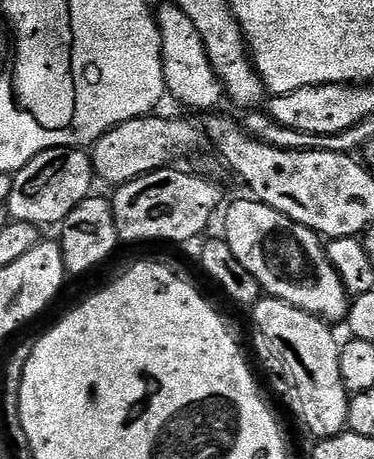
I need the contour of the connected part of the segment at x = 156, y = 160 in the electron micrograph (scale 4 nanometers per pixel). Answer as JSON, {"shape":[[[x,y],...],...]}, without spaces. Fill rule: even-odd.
{"shape":[[[143,115],[134,117],[131,121],[125,121],[112,129],[107,129],[97,141],[93,142],[89,150],[90,163],[94,168],[95,178],[99,182],[107,181],[110,187],[117,187],[136,179],[140,175],[148,175],[156,172],[157,169],[167,168],[171,164],[173,157],[182,157],[185,153],[190,153],[198,144],[203,144],[204,137],[194,125],[189,125],[186,121],[173,121],[170,117],[158,117],[159,115]]]}

